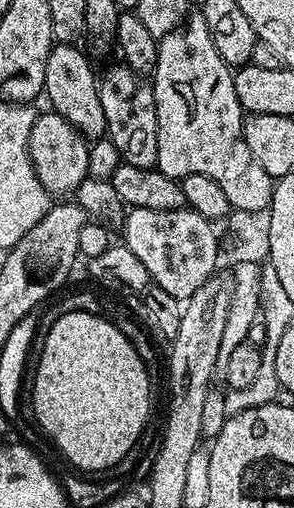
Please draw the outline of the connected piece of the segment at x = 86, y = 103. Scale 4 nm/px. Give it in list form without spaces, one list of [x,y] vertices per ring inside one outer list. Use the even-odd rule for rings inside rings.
[[[72,43],[53,44],[46,59],[46,79],[43,96],[48,97],[51,112],[62,115],[85,139],[103,138],[107,134],[106,111],[102,111],[98,73],[92,70],[88,57]]]

